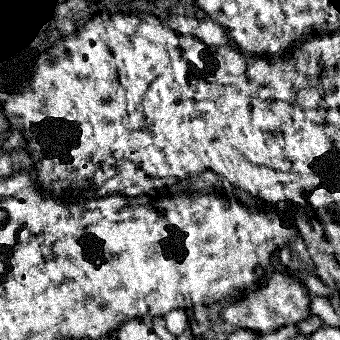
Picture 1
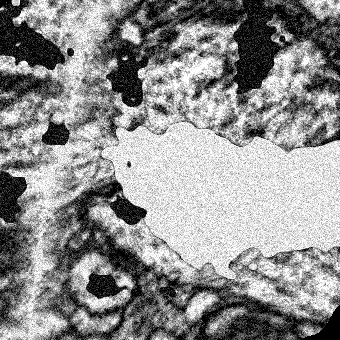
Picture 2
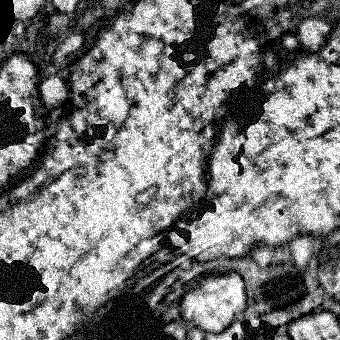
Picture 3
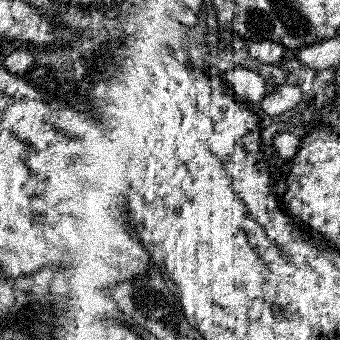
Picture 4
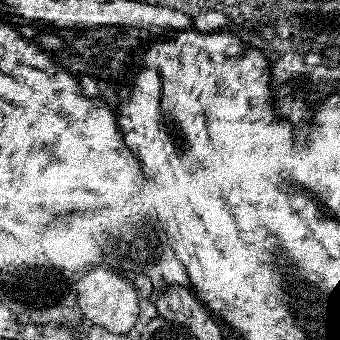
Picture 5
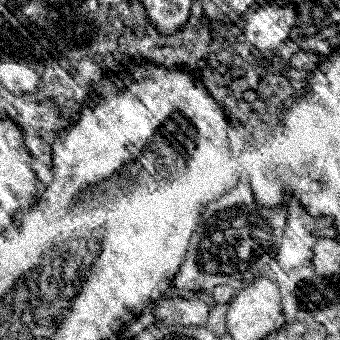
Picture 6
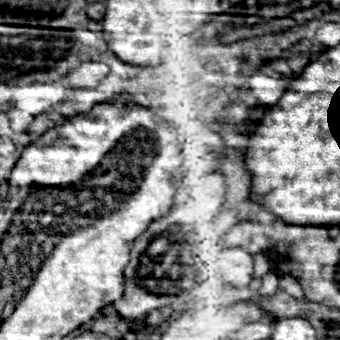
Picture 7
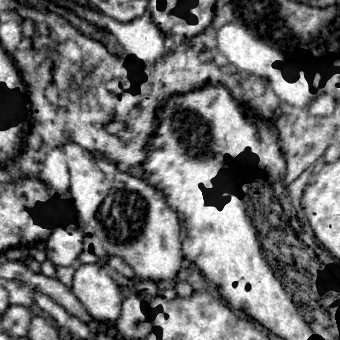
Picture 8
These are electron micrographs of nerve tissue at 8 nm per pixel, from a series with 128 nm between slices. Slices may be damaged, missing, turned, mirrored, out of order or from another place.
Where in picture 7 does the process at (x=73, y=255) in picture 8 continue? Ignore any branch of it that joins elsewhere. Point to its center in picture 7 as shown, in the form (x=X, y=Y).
(x=238, y=267)

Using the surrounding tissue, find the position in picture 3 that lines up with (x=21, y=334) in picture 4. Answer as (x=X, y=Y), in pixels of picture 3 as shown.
(x=308, y=310)

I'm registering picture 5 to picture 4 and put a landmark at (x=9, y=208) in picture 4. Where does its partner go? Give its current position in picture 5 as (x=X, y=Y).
(x=24, y=173)

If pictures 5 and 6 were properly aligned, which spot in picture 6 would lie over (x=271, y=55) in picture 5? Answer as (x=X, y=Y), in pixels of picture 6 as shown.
(x=76, y=70)

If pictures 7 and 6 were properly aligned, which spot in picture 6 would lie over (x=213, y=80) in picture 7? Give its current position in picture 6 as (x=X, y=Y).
(x=258, y=85)

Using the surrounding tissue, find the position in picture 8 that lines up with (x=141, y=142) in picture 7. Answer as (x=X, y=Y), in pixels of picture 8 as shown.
(x=172, y=105)

